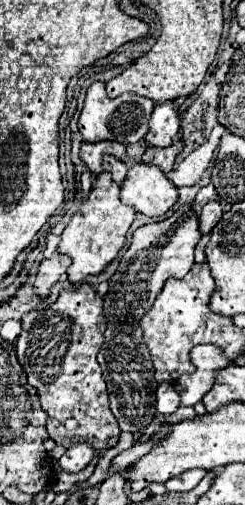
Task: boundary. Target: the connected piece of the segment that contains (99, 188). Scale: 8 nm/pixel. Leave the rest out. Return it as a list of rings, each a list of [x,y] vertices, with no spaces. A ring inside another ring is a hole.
[[[101,172],[93,182],[93,188],[91,188],[87,200],[73,214],[71,222],[67,224],[67,228],[61,234],[59,252],[67,254],[73,260],[67,270],[69,282],[81,282],[89,274],[103,272],[103,268],[123,248],[127,230],[131,228],[133,220],[135,220],[135,208],[127,206],[119,200],[119,186],[113,182],[109,172]]]

